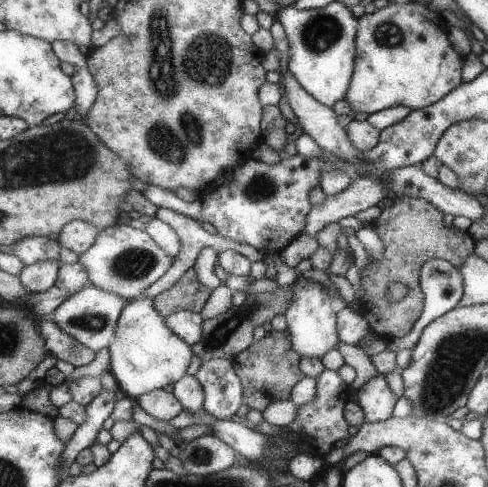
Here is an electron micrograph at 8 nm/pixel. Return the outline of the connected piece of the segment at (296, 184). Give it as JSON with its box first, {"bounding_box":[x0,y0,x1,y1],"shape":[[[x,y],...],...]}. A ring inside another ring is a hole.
{"bounding_box":[144,149,351,254],"shape":[[[324,149],[321,154],[321,157],[312,158],[295,153],[274,164],[258,159],[245,160],[232,169],[232,179],[228,183],[223,182],[210,193],[199,193],[195,201],[184,202],[173,191],[156,185],[148,186],[144,195],[156,206],[175,210],[199,223],[212,224],[218,236],[251,246],[263,254],[280,252],[305,228],[307,214],[312,207],[309,194],[320,186],[319,175],[323,164],[336,165],[346,174],[351,174],[348,161]]]}

